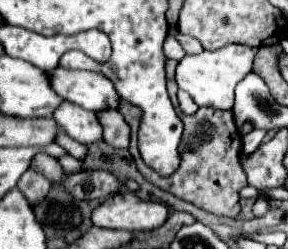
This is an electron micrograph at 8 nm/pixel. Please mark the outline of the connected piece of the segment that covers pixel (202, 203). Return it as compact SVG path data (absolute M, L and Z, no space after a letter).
M121 103L119 111L123 113L125 121L131 125L131 155L139 169L139 173L159 187L161 191L167 191L183 201L193 203L199 209L205 209L213 215L225 215L225 217L237 217L239 215L239 191L247 185L247 175L239 163L241 155L241 133L237 131L233 123L231 111L217 111L211 107L199 107L193 115L181 115L181 121L185 123L185 133L181 141L181 165L171 177L159 177L155 171L149 171L145 167L139 149L137 149L137 129L141 121L141 109L137 109L131 103Z

